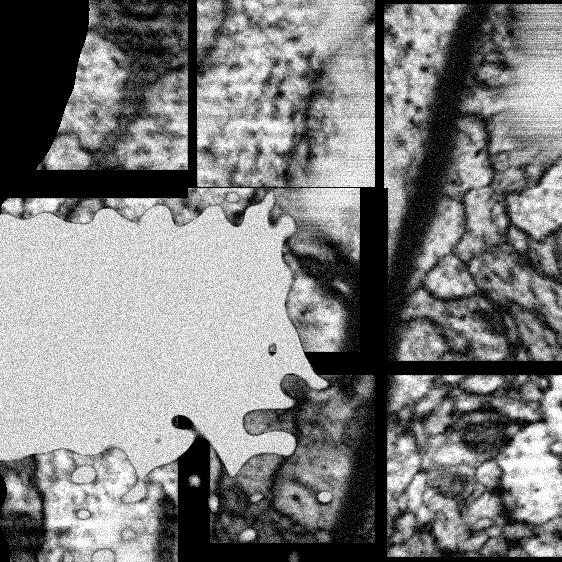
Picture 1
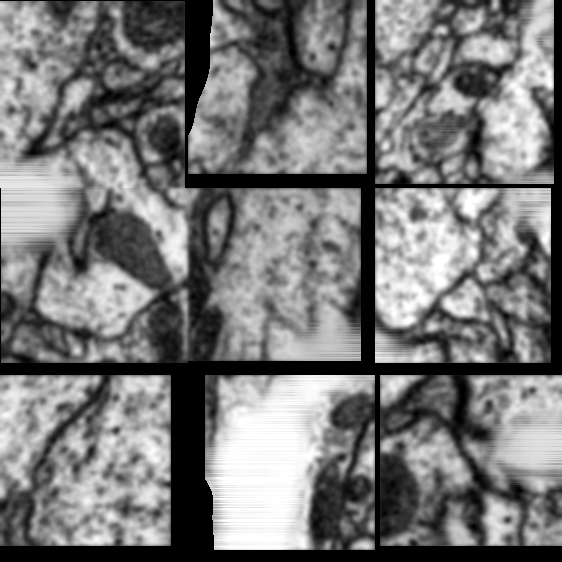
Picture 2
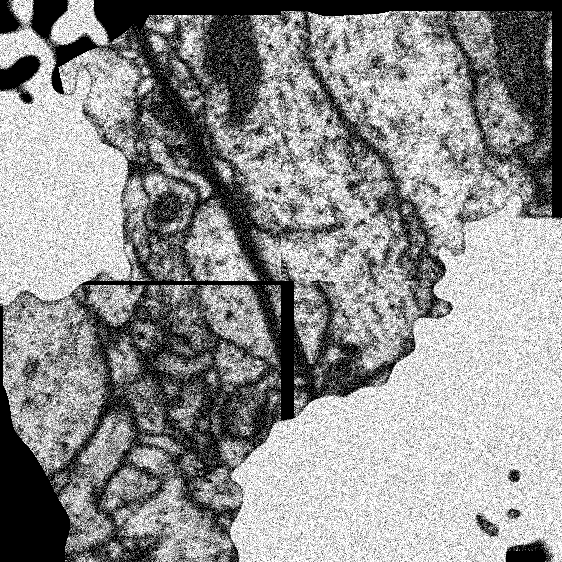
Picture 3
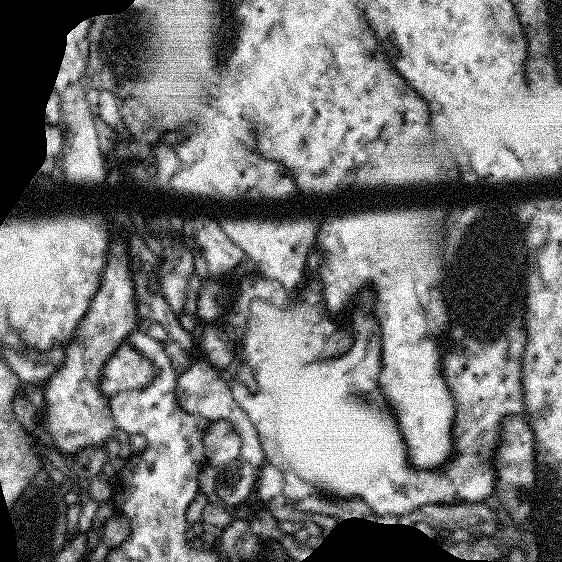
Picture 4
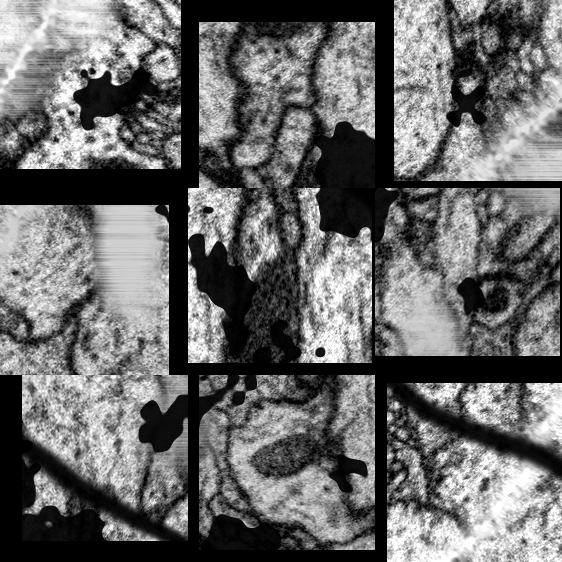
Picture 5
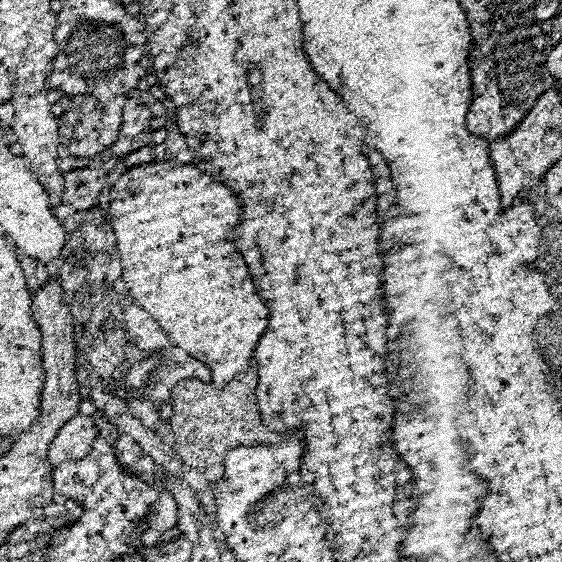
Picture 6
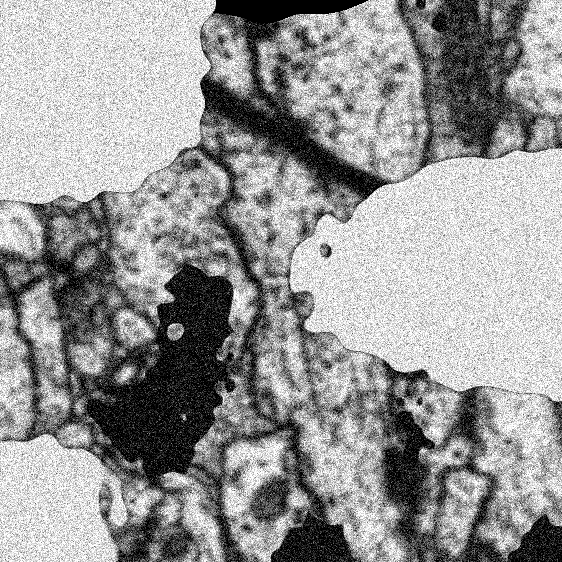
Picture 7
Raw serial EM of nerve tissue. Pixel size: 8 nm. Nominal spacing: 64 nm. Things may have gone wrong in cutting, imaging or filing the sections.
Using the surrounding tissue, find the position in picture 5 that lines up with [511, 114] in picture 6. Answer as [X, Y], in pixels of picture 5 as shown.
[182, 489]

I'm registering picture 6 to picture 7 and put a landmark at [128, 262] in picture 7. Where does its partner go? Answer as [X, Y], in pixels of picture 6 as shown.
[140, 269]

